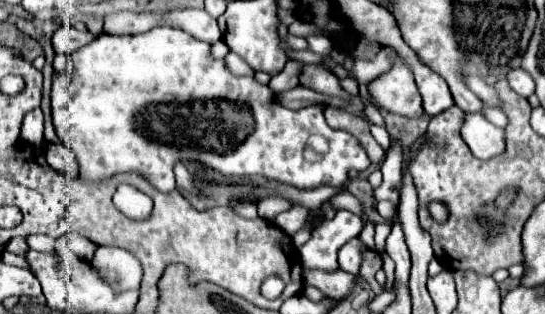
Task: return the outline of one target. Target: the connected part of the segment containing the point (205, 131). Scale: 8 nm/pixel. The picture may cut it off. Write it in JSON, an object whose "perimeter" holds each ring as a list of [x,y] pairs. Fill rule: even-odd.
{"perimeter":[[[159,25],[159,27],[153,27],[145,33],[137,33],[137,35],[107,35],[107,33],[101,33],[93,43],[89,43],[87,47],[75,51],[71,55],[71,73],[69,75],[61,75],[61,73],[55,73],[53,77],[53,91],[51,91],[51,109],[53,109],[53,125],[57,129],[57,135],[59,139],[75,153],[77,157],[77,163],[79,163],[79,175],[85,177],[85,179],[107,179],[115,173],[123,173],[123,171],[139,171],[145,179],[149,179],[149,183],[153,183],[153,187],[157,187],[159,191],[163,193],[169,193],[176,189],[176,179],[173,171],[173,165],[177,161],[183,161],[183,159],[195,159],[199,163],[205,163],[213,169],[217,169],[219,173],[223,173],[225,177],[231,177],[231,175],[239,175],[239,177],[249,177],[249,175],[263,175],[267,179],[275,179],[275,181],[281,181],[281,183],[287,183],[287,185],[293,185],[297,189],[315,189],[315,187],[321,187],[321,185],[329,185],[329,187],[345,187],[349,183],[349,171],[351,169],[365,169],[361,165],[369,165],[369,159],[365,155],[365,151],[361,149],[361,145],[357,143],[357,139],[353,135],[349,135],[347,131],[335,131],[331,129],[327,123],[325,123],[325,117],[323,117],[323,109],[326,105],[323,103],[313,103],[309,107],[303,107],[299,111],[291,111],[291,109],[285,109],[285,107],[277,107],[273,103],[273,97],[275,93],[265,87],[265,85],[259,85],[253,77],[235,77],[231,75],[225,67],[223,67],[223,61],[215,61],[211,57],[211,51],[209,51],[209,45],[207,43],[201,43],[197,41],[195,37],[191,37],[189,33],[177,29],[177,27],[165,27],[165,25]],[[311,135],[321,135],[327,139],[329,143],[329,149],[325,155],[321,155],[319,161],[307,161],[305,159],[305,145],[307,145],[307,139]]]}

